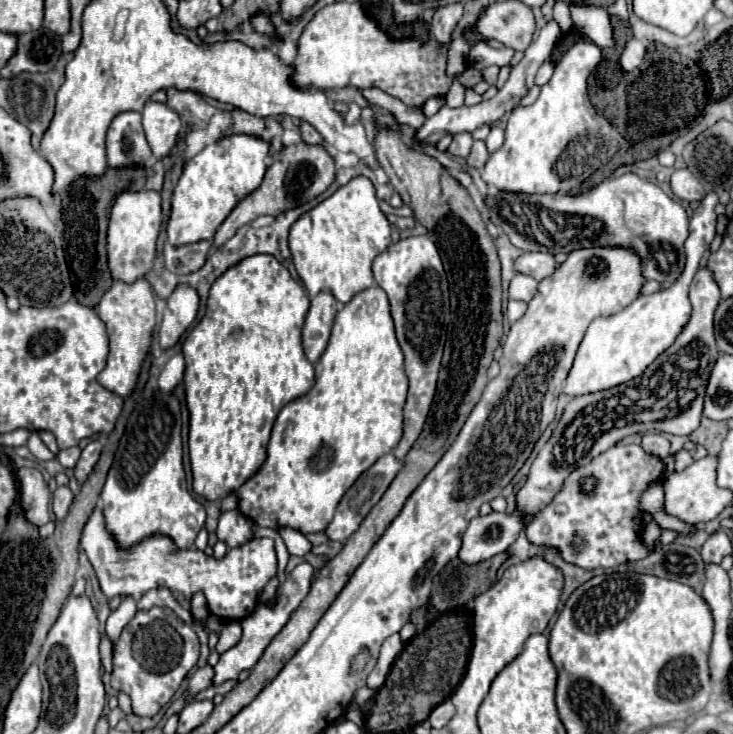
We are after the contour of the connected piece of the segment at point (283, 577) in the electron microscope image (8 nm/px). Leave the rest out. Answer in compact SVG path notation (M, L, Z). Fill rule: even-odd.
M308 562L298 564L290 574L280 574L280 586L278 586L278 590L274 594L274 604L258 604L256 610L250 612L250 616L246 616L240 622L242 624L242 638L240 638L240 642L234 648L226 650L220 656L220 662L214 666L214 684L222 684L226 680L236 680L242 670L250 670L260 660L260 656L264 654L264 648L286 626L286 622L290 620L292 612L308 596L312 580L314 580L314 568Z

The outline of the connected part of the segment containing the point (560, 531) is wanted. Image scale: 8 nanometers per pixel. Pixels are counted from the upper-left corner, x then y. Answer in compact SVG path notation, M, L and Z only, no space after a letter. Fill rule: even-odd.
M616 444L608 452L600 454L594 458L588 466L582 466L580 470L574 470L568 476L568 482L564 482L564 488L560 494L526 526L526 536L532 544L536 546L546 546L546 548L556 548L560 556L584 570L596 570L596 568L614 568L626 562L636 562L652 554L652 550L646 548L642 542L642 532L644 532L644 522L642 522L642 510L640 510L640 498L646 492L650 484L664 484L666 468L664 462L654 456L644 452L642 446L638 444ZM584 478L594 478L596 488L592 492L582 490L582 480Z

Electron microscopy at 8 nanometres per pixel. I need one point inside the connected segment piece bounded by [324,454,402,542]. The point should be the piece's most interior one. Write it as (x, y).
(368, 489)

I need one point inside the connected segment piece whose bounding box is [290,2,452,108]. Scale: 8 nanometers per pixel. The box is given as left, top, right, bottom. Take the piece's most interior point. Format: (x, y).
(341, 46)

